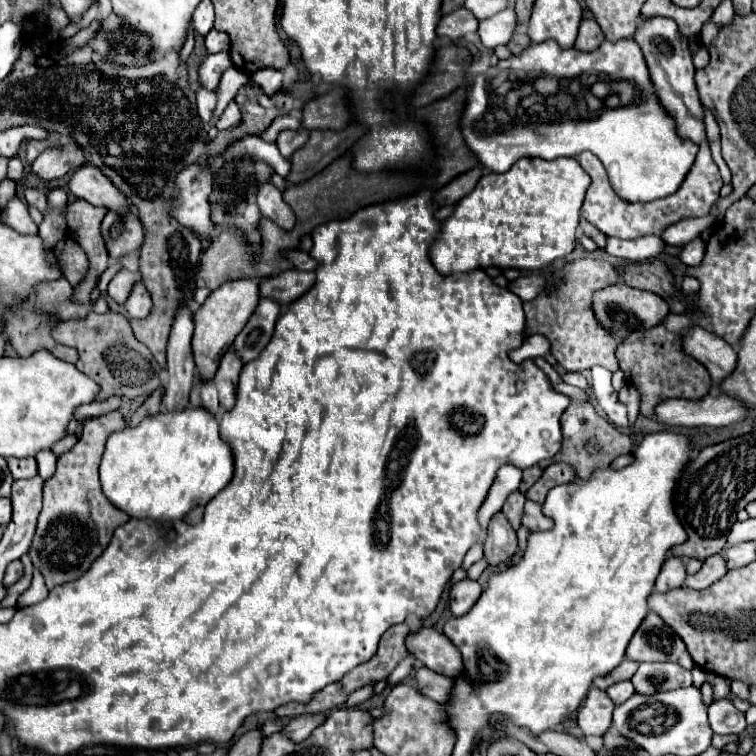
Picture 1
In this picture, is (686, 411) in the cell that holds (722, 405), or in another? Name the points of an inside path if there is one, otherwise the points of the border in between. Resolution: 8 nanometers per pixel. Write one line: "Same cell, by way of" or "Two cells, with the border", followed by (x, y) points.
Same cell, by way of (704, 414)

